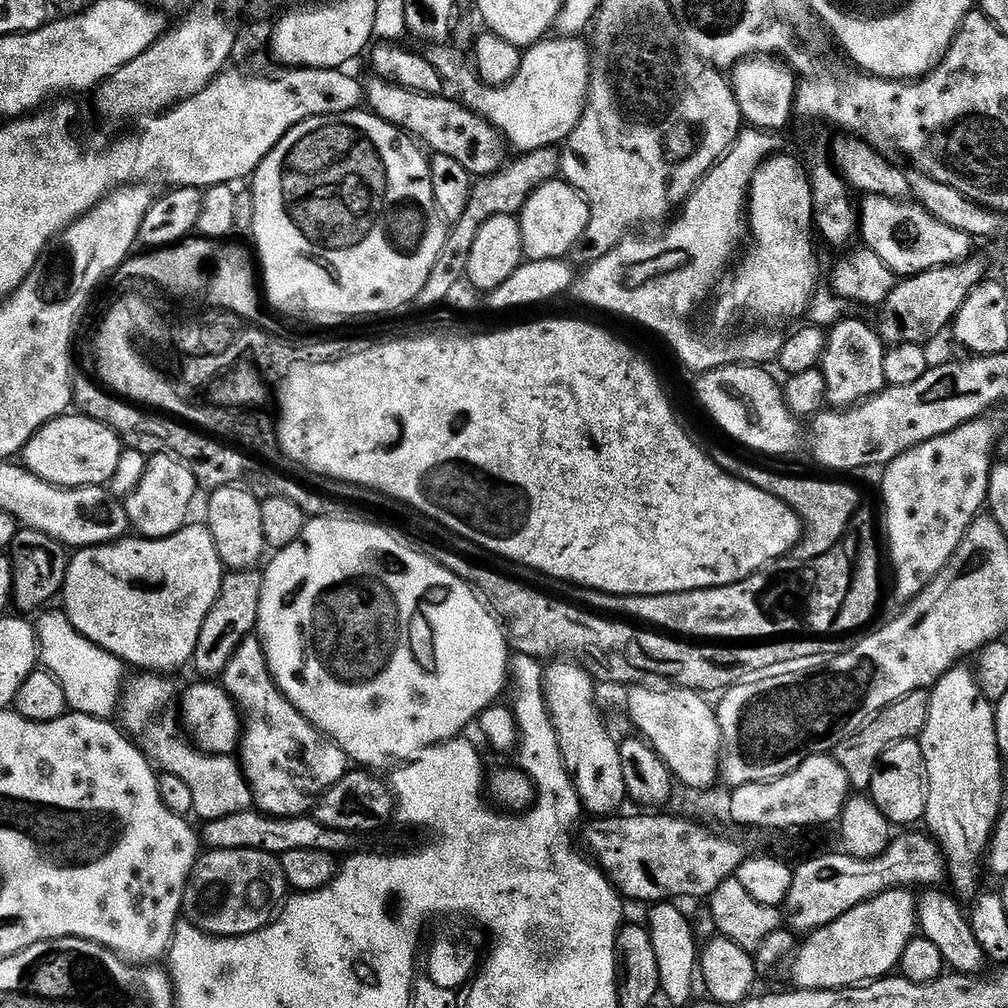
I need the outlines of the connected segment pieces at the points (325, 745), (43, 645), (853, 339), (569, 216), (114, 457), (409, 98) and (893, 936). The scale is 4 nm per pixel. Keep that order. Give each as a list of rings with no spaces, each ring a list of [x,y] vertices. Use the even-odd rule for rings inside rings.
[[[255,635],[248,636],[234,650],[234,658],[230,658],[222,677],[222,687],[242,713],[238,763],[252,790],[253,805],[269,817],[303,817],[311,813],[314,802],[348,775],[350,757],[317,732],[282,695]]]
[[[56,610],[56,612],[48,612],[45,611],[43,615],[44,617],[41,618],[40,621],[35,621],[34,627],[36,630],[36,643],[38,645],[38,656],[39,659],[42,661],[43,667],[47,669],[47,671],[51,672],[52,677],[57,680],[57,682],[62,686],[62,690],[66,694],[66,698],[68,699],[68,707],[73,712],[81,712],[82,714],[86,714],[87,716],[94,716],[97,718],[108,718],[111,717],[113,714],[112,711],[117,711],[118,705],[121,703],[122,700],[122,689],[126,683],[126,675],[124,676],[124,671],[126,671],[126,665],[124,661],[118,659],[114,654],[110,654],[106,650],[102,650],[98,645],[94,642],[90,642],[86,637],[83,636],[81,632],[78,632],[73,626],[73,624],[68,621],[68,617],[64,615],[63,611]]]
[[[845,318],[833,325],[827,333],[820,363],[820,371],[827,386],[827,403],[833,409],[847,410],[883,391],[886,386],[882,361],[885,351],[881,335],[866,323]]]
[[[563,179],[537,186],[518,215],[524,254],[528,260],[559,260],[567,257],[588,227],[588,201]]]
[[[65,414],[57,420],[46,422],[30,438],[22,453],[23,467],[39,480],[56,488],[81,488],[82,486],[107,485],[118,470],[122,441],[119,434],[102,422],[89,416]]]
[[[372,78],[369,84],[363,85],[364,100],[367,107],[375,112],[377,116],[408,133],[409,136],[415,138],[421,145],[432,147],[433,153],[449,155],[455,161],[460,162],[465,170],[470,172],[473,177],[488,176],[492,173],[500,171],[505,167],[504,148],[505,141],[499,132],[484,119],[483,116],[476,115],[475,111],[466,107],[459,99],[447,100],[447,95],[427,96],[422,92],[409,91],[398,84],[391,84],[382,79]]]
[[[907,887],[890,888],[878,893],[869,900],[854,906],[834,922],[817,928],[807,937],[808,940],[796,948],[791,957],[792,980],[796,988],[826,990],[827,988],[844,988],[852,985],[865,985],[869,981],[880,980],[897,971],[902,950],[918,932],[918,900]]]

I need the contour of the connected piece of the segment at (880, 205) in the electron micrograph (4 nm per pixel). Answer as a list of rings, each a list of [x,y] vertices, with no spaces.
[[[865,195],[858,212],[858,232],[864,235],[866,248],[881,259],[897,277],[905,278],[918,275],[919,272],[930,271],[932,268],[946,267],[960,264],[973,255],[973,237],[956,230],[952,226],[944,225],[938,218],[932,216],[915,202],[905,202],[903,199],[892,199],[878,195]]]

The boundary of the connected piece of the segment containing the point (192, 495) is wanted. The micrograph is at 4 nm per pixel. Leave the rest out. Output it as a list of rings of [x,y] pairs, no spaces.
[[[157,454],[148,461],[146,470],[142,474],[142,482],[123,501],[128,511],[128,522],[136,528],[141,537],[149,540],[161,540],[173,536],[189,523],[188,515],[192,512],[192,503],[196,500],[198,485],[194,474],[187,464],[177,460],[175,456]]]

